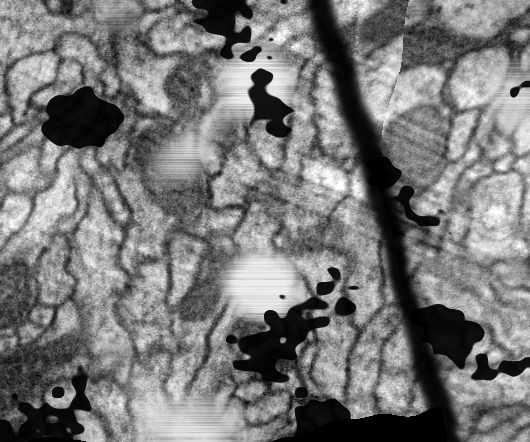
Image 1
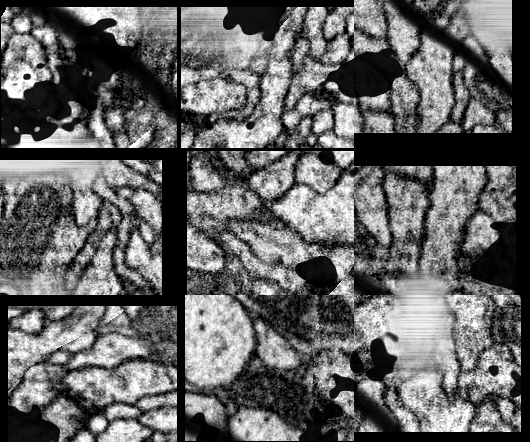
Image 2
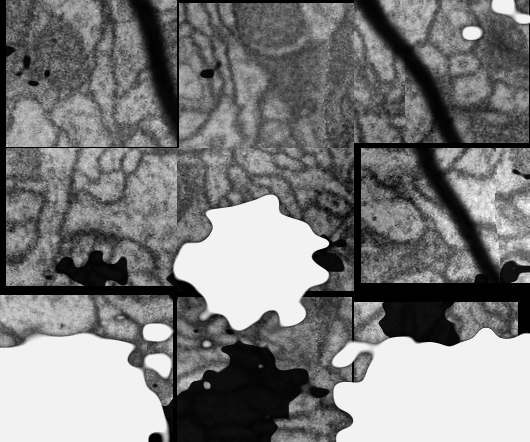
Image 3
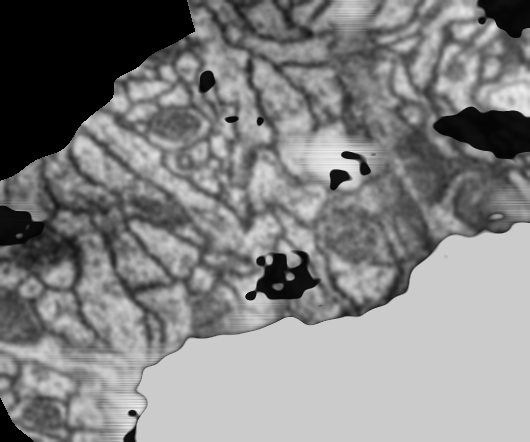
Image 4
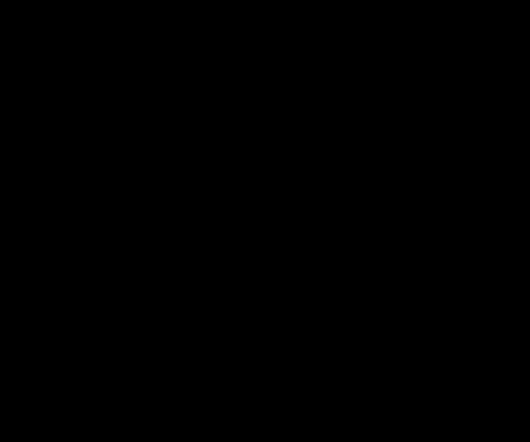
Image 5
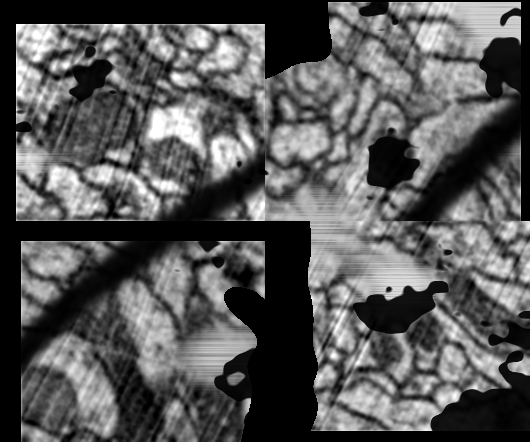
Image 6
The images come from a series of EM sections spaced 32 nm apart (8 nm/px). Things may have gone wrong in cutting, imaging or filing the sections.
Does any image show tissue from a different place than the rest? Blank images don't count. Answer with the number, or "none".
none

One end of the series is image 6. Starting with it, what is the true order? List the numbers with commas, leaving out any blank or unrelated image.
6, 1, 2, 4, 3

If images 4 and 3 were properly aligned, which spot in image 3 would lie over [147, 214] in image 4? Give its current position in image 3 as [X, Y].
[372, 73]

